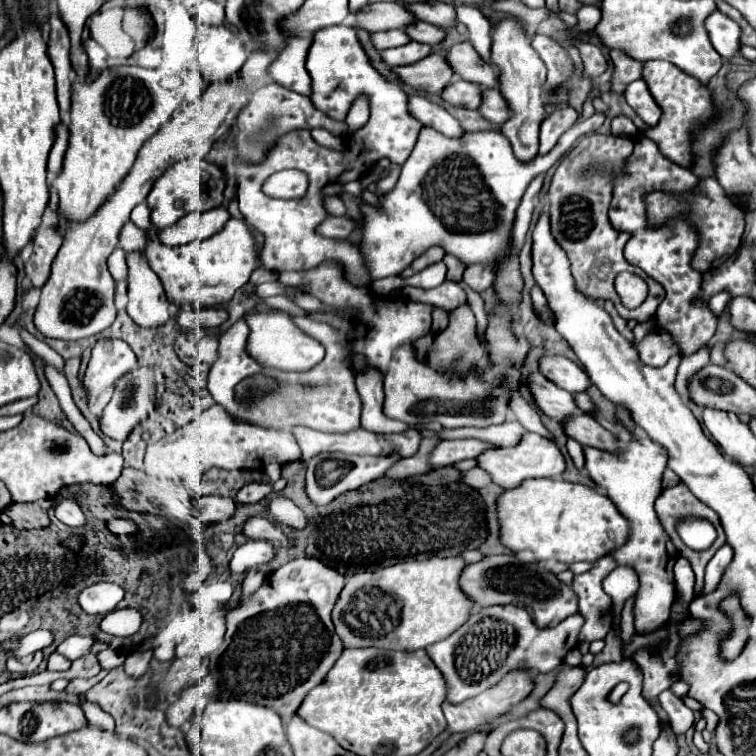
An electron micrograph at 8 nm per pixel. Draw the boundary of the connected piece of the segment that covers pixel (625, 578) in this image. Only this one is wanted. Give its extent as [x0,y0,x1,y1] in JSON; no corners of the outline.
[603,566,639,626]

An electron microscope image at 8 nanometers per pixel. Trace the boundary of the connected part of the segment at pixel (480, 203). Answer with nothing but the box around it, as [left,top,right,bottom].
[359,112,605,322]

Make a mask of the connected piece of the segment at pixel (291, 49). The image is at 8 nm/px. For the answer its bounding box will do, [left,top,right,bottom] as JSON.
[267,36,311,96]

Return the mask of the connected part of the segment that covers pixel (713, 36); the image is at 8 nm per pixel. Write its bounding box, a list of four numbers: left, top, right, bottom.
[705,10,741,60]

